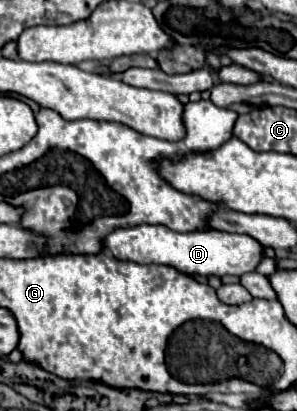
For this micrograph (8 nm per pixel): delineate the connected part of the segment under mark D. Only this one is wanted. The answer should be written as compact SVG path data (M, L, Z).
M137 225L129 229L115 229L105 237L105 247L121 261L135 263L157 263L169 265L185 275L201 277L223 277L223 275L245 275L255 271L261 261L263 247L249 235L225 233L225 231L195 231L195 233L177 233L163 225Z

